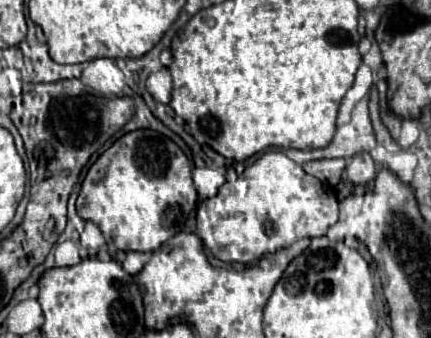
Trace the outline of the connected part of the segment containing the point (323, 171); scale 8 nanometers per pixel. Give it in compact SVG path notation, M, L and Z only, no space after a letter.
M333 158L333 160L317 160L317 162L307 162L303 164L305 172L319 178L321 182L329 184L329 186L337 186L341 176L343 176L343 170L345 170L347 162L343 158Z

